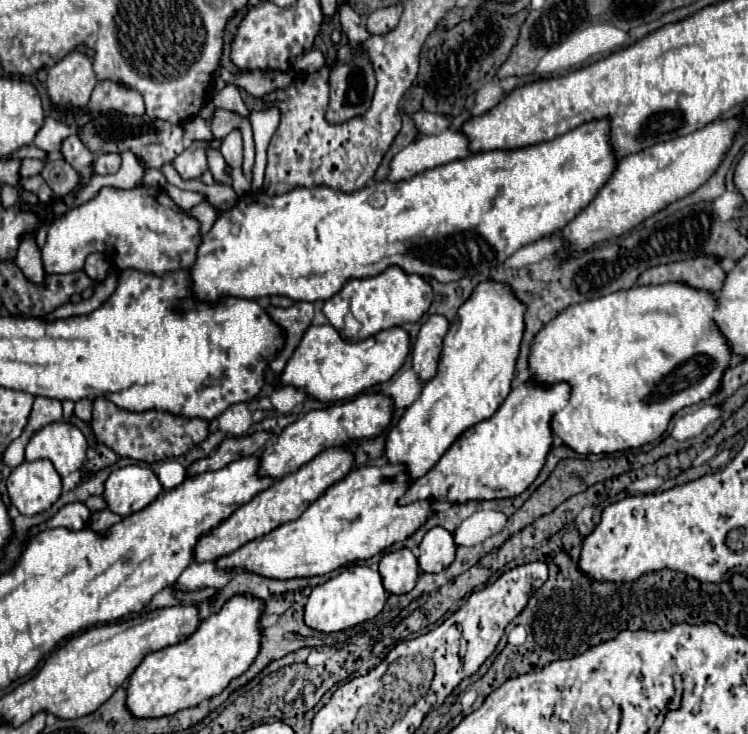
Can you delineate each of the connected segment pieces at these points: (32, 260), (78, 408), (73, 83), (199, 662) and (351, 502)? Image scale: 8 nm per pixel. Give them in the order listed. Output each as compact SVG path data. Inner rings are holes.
M33 236L23 238L15 264L19 266L19 270L23 270L23 276L35 284L43 282L43 278L45 278L45 270L43 270L43 266L39 266L39 262L41 262L41 252L37 250Z
M83 399L75 403L75 415L86 423L91 423L92 420L92 401Z
M77 50L69 52L53 68L49 68L47 74L47 94L57 106L85 106L97 84L91 58Z
M233 596L219 614L205 618L189 640L147 654L129 678L127 708L131 714L137 718L163 718L221 694L233 678L241 676L253 664L259 654L261 612L261 600Z
M401 464L353 468L353 474L327 488L297 520L281 524L233 554L215 560L219 570L251 570L265 578L289 580L329 574L355 560L369 560L387 546L409 538L429 516L431 502L399 506L397 500L409 488L409 476Z

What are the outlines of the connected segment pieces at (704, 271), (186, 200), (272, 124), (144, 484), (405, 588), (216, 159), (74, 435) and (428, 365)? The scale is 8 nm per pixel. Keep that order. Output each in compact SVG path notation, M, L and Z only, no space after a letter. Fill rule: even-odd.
M713 256L707 258L695 258L685 262L673 262L665 266L655 266L651 270L645 270L639 278L639 286L649 284L667 284L667 282L679 282L685 286L691 286L695 290L705 290L709 294L717 294L723 286L725 272L719 266L719 260Z
M167 184L167 186L165 186L165 192L169 194L169 198L171 198L171 200L181 208L181 210L187 210L187 206L197 206L197 204L201 204L201 202L205 202L205 200L207 200L207 196L205 196L205 194L201 194L201 192L181 190L181 188L171 186L171 184Z
M267 108L261 112L251 112L251 126L255 134L255 166L253 166L253 178L251 178L251 192L259 192L263 188L263 178L265 178L265 164L267 164L267 146L277 130L279 124L279 110L277 108Z
M133 464L111 472L105 482L103 498L111 512L119 516L129 516L149 506L161 492L163 486L155 472L147 466Z
M409 548L387 552L379 562L379 574L383 586L391 594L407 594L415 588L419 576L417 558Z
M207 144L207 164L209 164L209 170L213 172L213 178L217 182L223 182L223 184L231 184L231 178L225 174L225 158L221 156L219 150L215 150L213 146Z
M53 422L37 430L25 450L27 460L51 460L59 476L77 472L85 462L87 440L83 432L69 422Z
M441 314L429 316L429 320L421 326L419 334L412 343L412 367L421 380L431 380L437 374L437 362L441 354L443 338L449 330L449 320Z

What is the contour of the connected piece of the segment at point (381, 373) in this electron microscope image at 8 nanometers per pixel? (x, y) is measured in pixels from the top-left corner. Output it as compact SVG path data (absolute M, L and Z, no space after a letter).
M311 324L305 330L297 350L289 358L285 370L277 378L277 386L293 386L305 390L309 396L321 402L349 400L375 384L387 382L403 366L407 354L409 336L403 328L389 328L367 340L349 344L331 324Z

